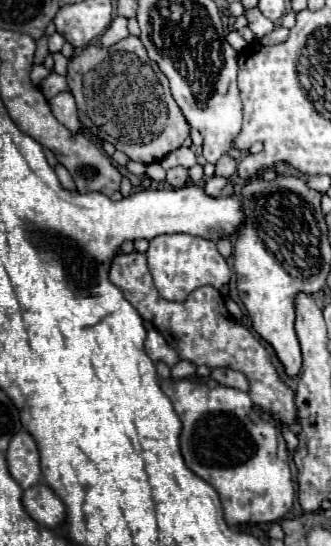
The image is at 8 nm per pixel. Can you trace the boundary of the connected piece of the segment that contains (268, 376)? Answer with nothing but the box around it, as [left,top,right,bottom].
[109,251,301,435]

